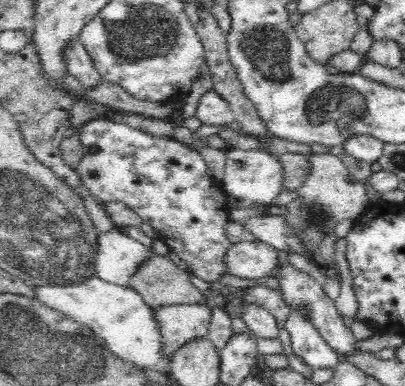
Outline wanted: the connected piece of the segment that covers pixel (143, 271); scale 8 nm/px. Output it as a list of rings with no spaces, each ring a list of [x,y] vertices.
[[[153,254],[137,268],[129,288],[139,292],[151,308],[175,304],[201,304],[203,292],[189,282],[189,272],[179,270],[169,256]]]

